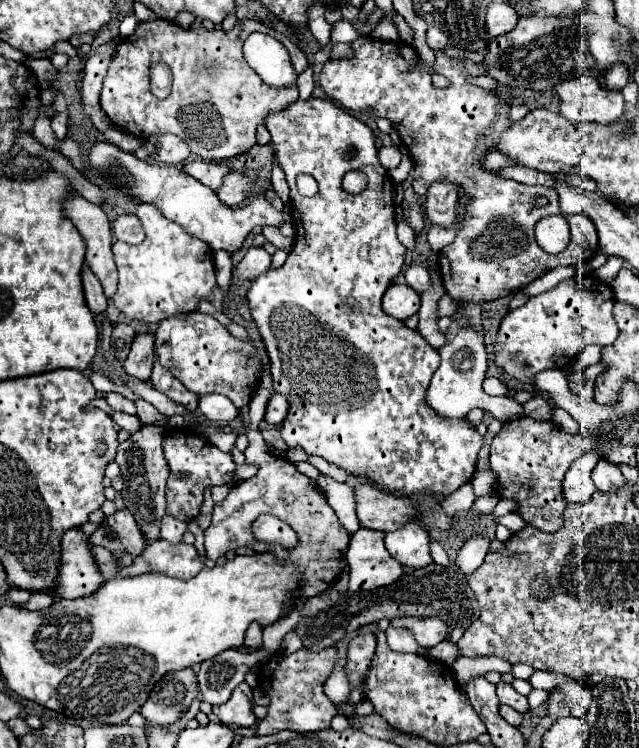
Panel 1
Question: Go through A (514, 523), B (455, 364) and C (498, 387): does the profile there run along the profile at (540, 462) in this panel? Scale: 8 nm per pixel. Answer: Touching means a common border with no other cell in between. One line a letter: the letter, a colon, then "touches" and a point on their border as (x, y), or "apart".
A: touches (521, 516)
B: touches (513, 419)
C: apart

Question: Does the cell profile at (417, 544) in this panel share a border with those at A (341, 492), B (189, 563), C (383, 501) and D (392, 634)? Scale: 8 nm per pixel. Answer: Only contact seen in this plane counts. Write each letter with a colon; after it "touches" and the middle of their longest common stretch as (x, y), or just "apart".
A: apart
B: apart
C: touches (401, 526)
D: apart

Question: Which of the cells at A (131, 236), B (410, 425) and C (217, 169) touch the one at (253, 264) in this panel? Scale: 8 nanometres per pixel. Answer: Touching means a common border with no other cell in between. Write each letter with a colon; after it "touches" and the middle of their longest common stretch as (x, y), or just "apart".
A: apart
B: touches (261, 274)
C: apart

